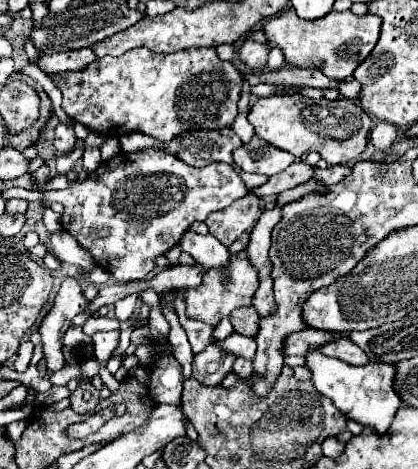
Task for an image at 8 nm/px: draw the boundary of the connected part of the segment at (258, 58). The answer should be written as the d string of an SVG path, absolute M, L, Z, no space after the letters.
M247 39L247 41L239 47L239 51L237 51L239 59L241 59L251 71L263 71L263 69L265 69L265 65L267 65L267 53L269 53L269 47L267 47L267 45L263 47L263 43L255 43L255 41L251 41L251 39Z

